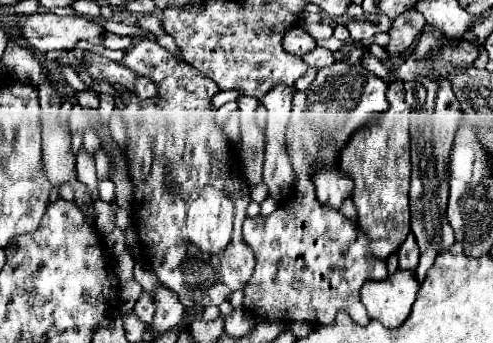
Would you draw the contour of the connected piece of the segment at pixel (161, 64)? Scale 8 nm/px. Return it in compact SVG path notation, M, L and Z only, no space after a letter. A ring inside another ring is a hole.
M143 39L133 49L129 49L125 53L125 57L121 59L121 63L127 65L137 75L151 79L157 85L157 97L155 99L139 99L135 93L131 93L131 89L127 89L123 85L115 87L115 91L123 97L123 103L125 103L123 105L123 121L125 121L125 129L127 129L125 155L127 155L127 163L129 163L129 175L133 181L131 221L133 221L133 227L137 229L139 241L143 245L143 257L145 257L145 249L147 249L151 269L155 271L155 275L159 277L159 281L163 285L167 285L171 291L175 291L179 295L179 301L183 301L185 307L189 307L189 305L199 305L199 307L221 305L223 301L229 299L229 293L247 287L247 283L253 275L255 259L253 259L253 253L245 245L243 235L241 235L241 225L247 217L245 205L249 205L249 201L251 201L249 199L249 185L241 177L241 171L243 171L241 163L233 155L231 145L229 145L223 129L217 127L217 123L215 123L215 109L211 105L211 99L215 93L219 93L219 87L215 85L215 81L211 81L209 77L205 77L203 73L193 69L189 63L177 59L171 51L167 51L165 47L161 47L159 43L149 41L149 39ZM167 179L173 179L179 183L177 193L171 193L165 187ZM203 187L215 187L219 191L225 191L225 195L235 205L233 239L231 239L231 245L227 245L227 249L219 255L201 253L199 249L195 249L195 245L185 243L183 231L181 231L185 227L187 197L195 197Z

